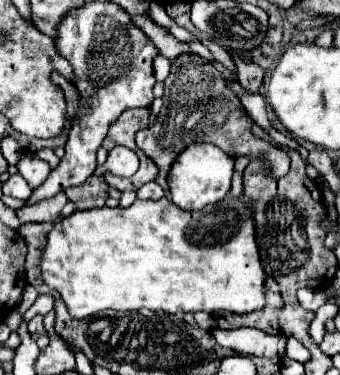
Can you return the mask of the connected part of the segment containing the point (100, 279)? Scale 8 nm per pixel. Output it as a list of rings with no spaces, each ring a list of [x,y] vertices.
[[[227,195],[225,201],[209,205],[197,213],[177,209],[177,205],[173,205],[167,197],[157,201],[137,199],[127,209],[99,207],[75,211],[57,221],[47,235],[47,243],[41,253],[41,277],[51,291],[61,295],[69,315],[77,321],[107,309],[139,311],[141,307],[147,307],[151,311],[175,315],[177,311],[251,313],[265,305],[265,271],[259,263],[251,211],[249,205],[233,199],[231,195]]]

